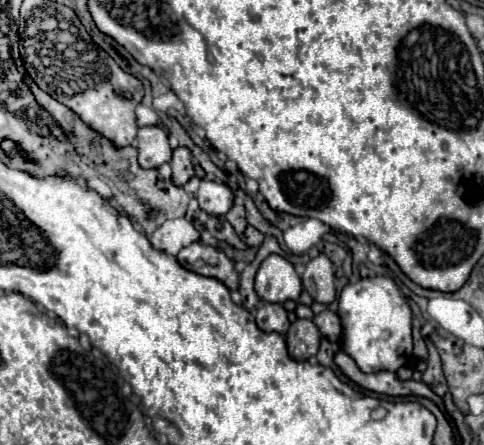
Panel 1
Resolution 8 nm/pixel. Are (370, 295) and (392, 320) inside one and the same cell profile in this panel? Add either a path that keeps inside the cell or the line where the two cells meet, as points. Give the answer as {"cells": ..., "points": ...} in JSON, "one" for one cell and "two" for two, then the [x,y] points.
{"cells":"one","points":[[384,313]]}

